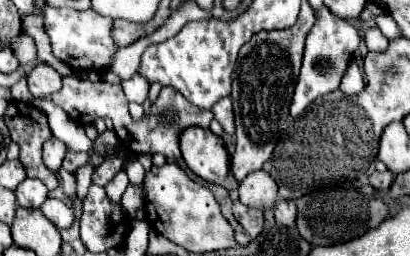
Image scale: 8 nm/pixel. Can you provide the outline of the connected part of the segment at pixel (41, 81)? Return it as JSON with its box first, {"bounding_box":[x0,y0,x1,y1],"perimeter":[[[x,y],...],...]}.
{"bounding_box":[27,63,61,97],"perimeter":[[[37,63],[27,73],[27,85],[33,97],[49,97],[61,89],[61,75],[47,63]]]}

